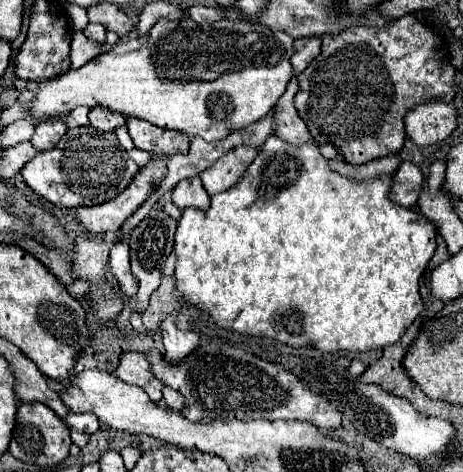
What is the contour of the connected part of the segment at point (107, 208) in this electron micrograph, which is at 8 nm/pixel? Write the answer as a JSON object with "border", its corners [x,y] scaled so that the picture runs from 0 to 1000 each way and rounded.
{"border":[[[330,333],[313,354],[305,354],[300,371],[283,383],[283,392],[248,422],[205,439],[162,443],[171,472],[184,481],[184,489],[201,498],[253,494],[270,464],[283,460],[305,439],[305,430],[326,413],[326,405],[352,375],[356,375],[356,333]]]}

